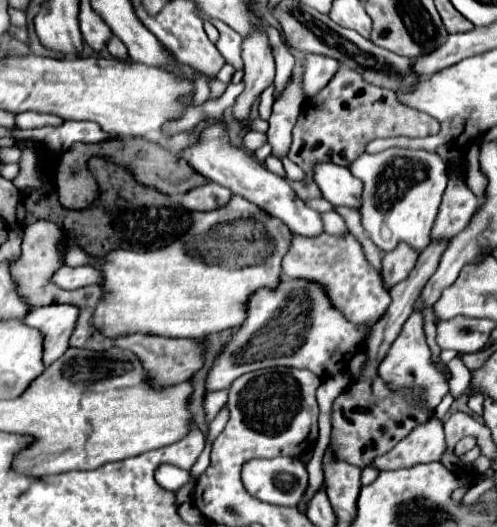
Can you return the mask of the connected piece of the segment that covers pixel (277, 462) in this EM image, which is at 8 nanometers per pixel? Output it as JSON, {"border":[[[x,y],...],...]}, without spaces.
{"border":[[[281,456],[281,458],[271,458],[271,460],[249,460],[243,464],[241,470],[243,486],[245,490],[267,502],[267,504],[279,504],[279,506],[297,506],[299,500],[303,498],[307,490],[307,470],[297,458]]]}

